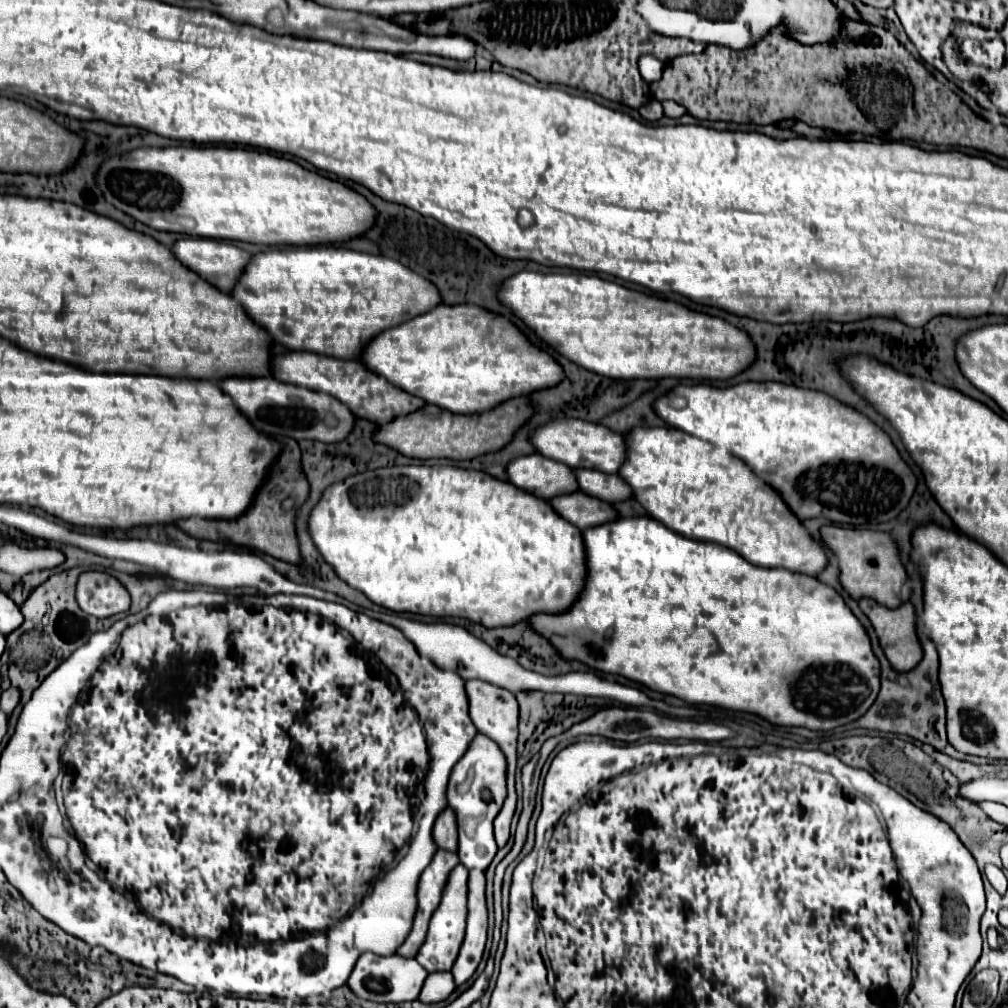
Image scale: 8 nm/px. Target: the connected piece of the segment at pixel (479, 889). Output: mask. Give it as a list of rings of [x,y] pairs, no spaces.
[[[469,871],[469,915],[467,933],[459,957],[451,969],[455,983],[465,983],[477,969],[487,941],[487,901],[485,901],[485,871]]]

